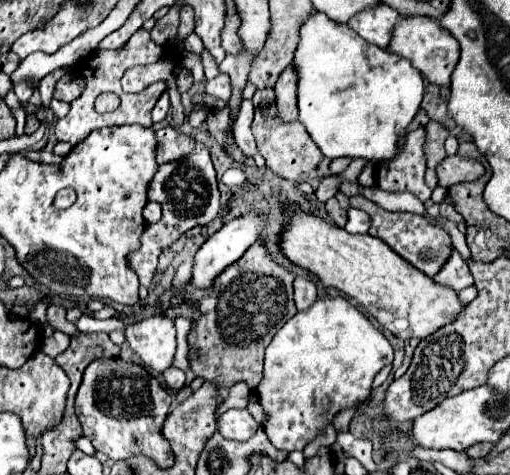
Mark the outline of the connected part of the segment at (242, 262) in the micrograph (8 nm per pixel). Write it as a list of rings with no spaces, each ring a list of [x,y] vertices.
[[[255,242],[237,262],[233,262],[217,280],[213,282],[211,288],[207,290],[189,290],[185,288],[183,300],[195,302],[203,316],[197,320],[197,326],[193,332],[189,332],[189,362],[191,368],[197,376],[205,380],[213,380],[221,386],[223,392],[227,392],[235,382],[245,380],[249,386],[257,386],[261,380],[261,370],[263,370],[263,352],[273,340],[273,336],[283,328],[283,324],[295,316],[295,302],[293,302],[293,274],[277,266],[269,254],[265,252],[261,242]]]

